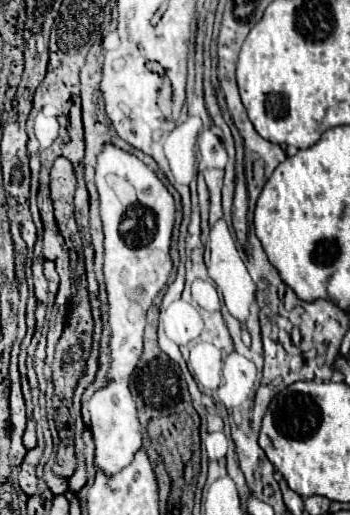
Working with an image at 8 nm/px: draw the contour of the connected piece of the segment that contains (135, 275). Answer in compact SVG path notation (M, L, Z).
M107 145L97 159L95 175L101 197L101 219L105 231L105 283L109 293L109 325L111 325L111 371L109 385L97 391L89 401L91 433L95 439L95 461L99 469L111 477L133 461L141 449L141 427L135 401L129 391L129 375L133 373L141 349L145 313L153 297L167 283L171 273L169 243L175 225L175 203L157 175L135 155L115 145Z

